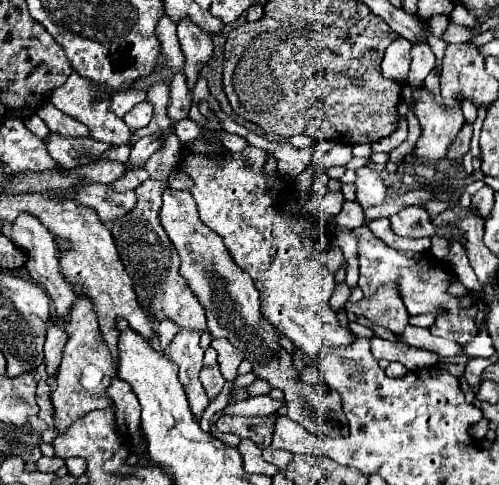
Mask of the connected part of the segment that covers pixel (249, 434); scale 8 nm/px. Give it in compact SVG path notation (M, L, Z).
M276 414L262 416L262 418L242 418L242 416L220 416L216 420L216 428L220 432L230 432L240 438L250 438L260 448L268 448L272 442L272 428L274 428Z

